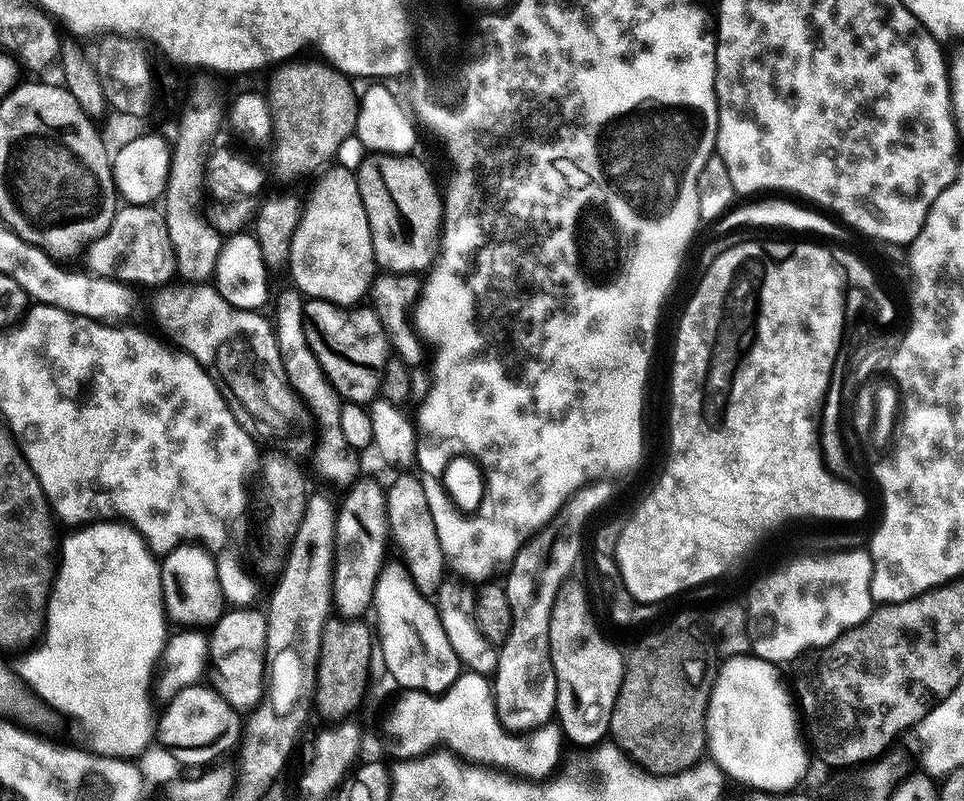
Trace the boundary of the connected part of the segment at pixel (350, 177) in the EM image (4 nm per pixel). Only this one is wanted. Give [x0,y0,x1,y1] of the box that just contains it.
[286,166,378,306]

